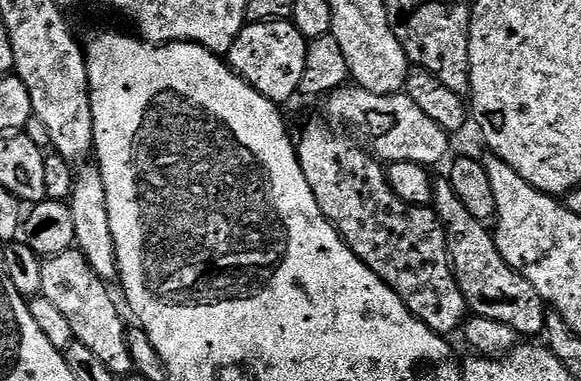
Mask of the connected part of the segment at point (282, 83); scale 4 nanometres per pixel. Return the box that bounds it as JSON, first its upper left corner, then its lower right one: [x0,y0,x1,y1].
[226,20,309,104]

